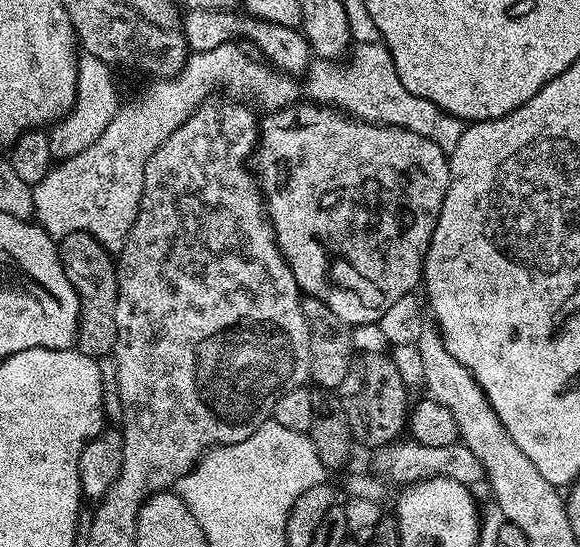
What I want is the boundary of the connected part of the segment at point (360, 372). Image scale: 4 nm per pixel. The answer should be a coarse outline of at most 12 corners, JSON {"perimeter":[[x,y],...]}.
{"perimeter":[[356,355],[337,390],[356,441],[378,450],[405,428],[392,357]]}

